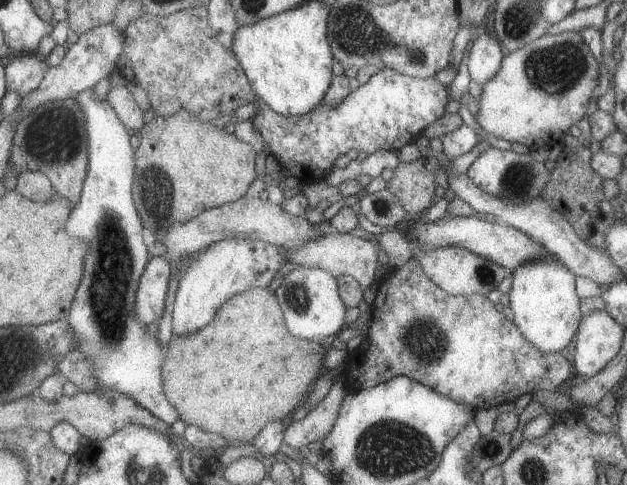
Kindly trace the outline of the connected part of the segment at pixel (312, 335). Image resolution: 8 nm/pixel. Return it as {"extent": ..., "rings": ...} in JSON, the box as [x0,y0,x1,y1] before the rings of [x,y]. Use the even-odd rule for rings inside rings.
{"extent":[273,266,346,339],"rings":[[[296,266],[273,292],[283,313],[285,326],[297,338],[320,339],[338,333],[345,327],[346,306],[340,299],[337,279],[320,268]]]}

